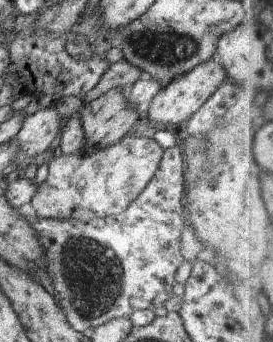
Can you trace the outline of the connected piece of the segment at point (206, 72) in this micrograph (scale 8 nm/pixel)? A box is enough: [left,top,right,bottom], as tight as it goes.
[148,59,227,125]

